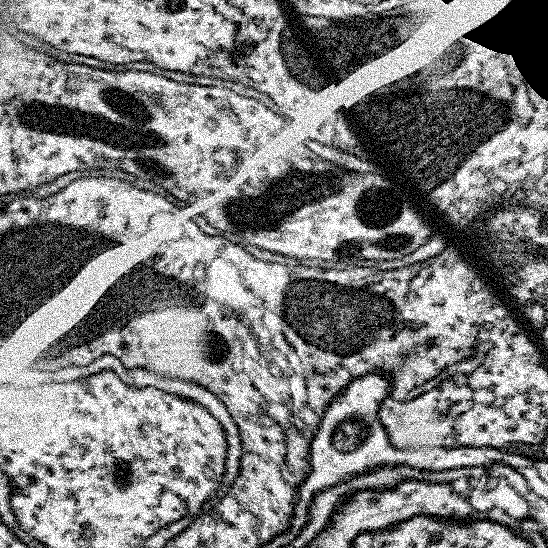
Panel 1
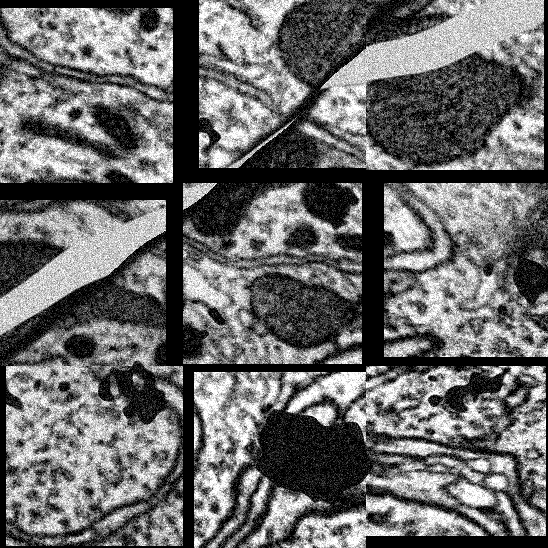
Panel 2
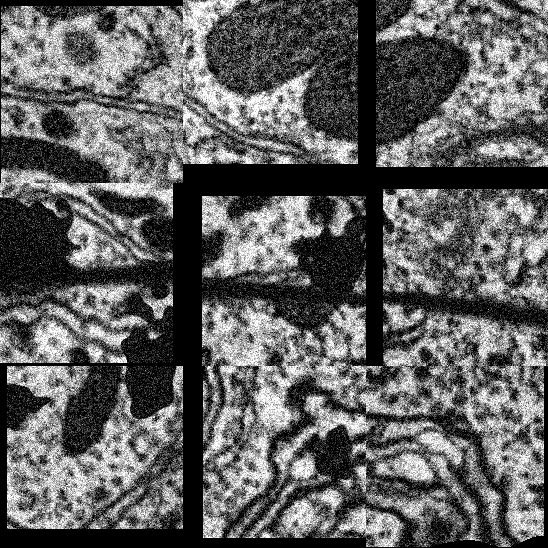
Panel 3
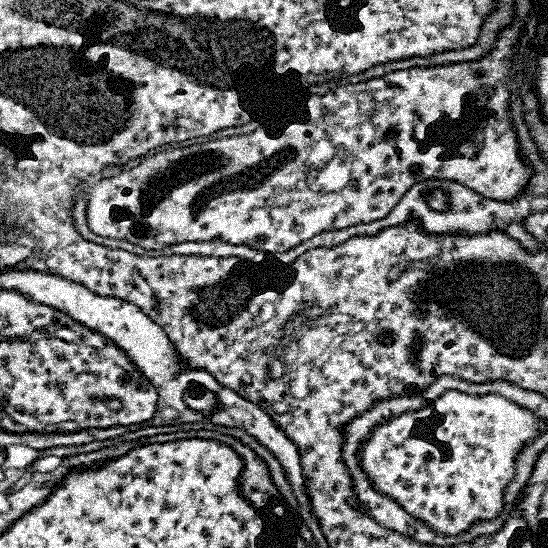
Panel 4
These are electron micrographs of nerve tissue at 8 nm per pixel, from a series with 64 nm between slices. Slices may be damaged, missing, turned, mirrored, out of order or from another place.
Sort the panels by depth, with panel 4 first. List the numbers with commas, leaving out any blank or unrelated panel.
4, 2, 1, 3

